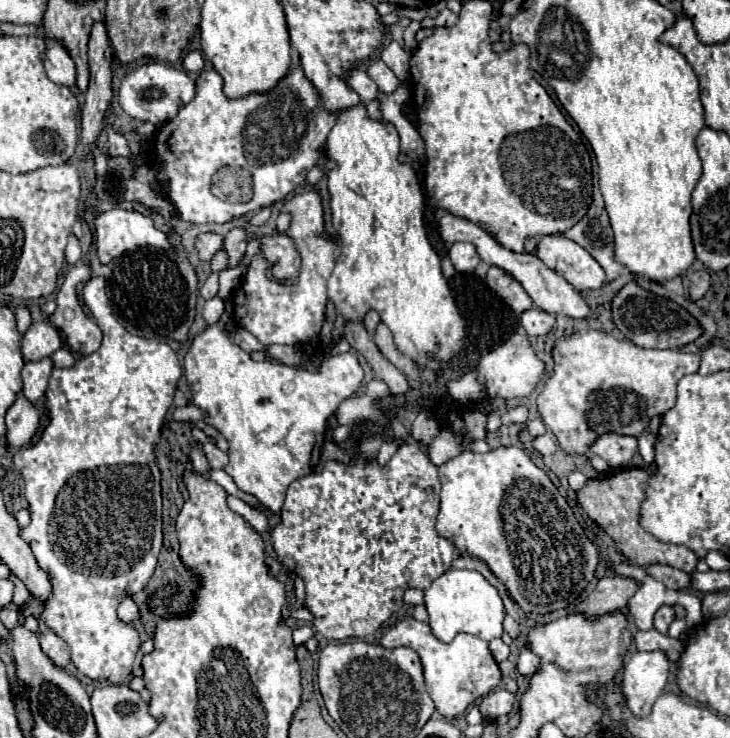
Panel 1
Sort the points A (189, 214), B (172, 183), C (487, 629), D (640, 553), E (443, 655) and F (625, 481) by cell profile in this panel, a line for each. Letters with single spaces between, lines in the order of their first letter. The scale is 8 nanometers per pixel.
A B
C
D F
E

